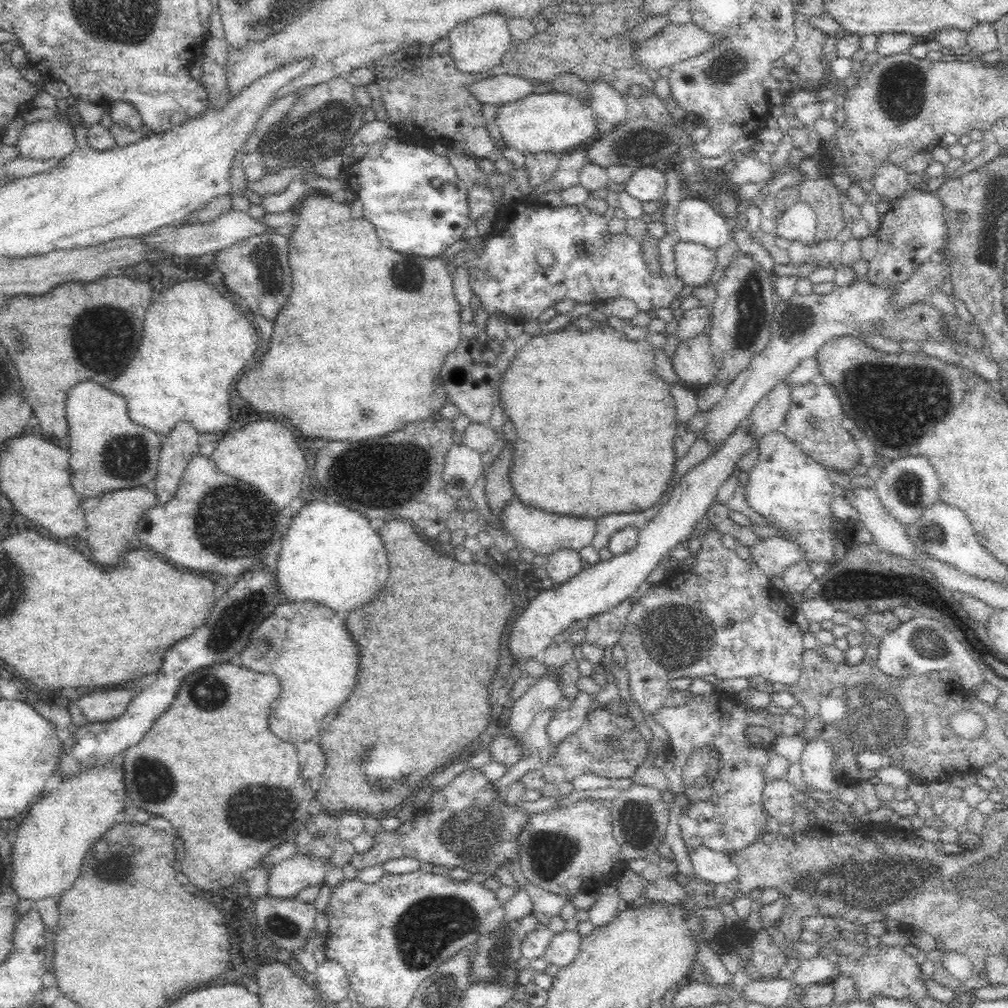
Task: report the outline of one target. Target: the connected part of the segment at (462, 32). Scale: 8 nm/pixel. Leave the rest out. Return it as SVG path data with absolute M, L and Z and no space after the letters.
M492 9L477 14L464 22L459 22L448 34L449 53L452 55L456 67L466 73L477 73L500 66L511 41L507 22L504 11L500 11L500 9Z

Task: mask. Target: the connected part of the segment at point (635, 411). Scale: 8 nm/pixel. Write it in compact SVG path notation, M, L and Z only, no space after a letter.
M584 303L574 308L578 316L572 316L572 321L558 332L546 335L538 334L517 352L510 362L509 368L501 374L497 386L498 396L506 410L507 419L512 418L516 424L516 452L511 468L510 482L513 494L525 505L533 506L549 513L556 513L576 518L595 520L606 514L643 512L652 508L670 489L670 482L676 470L674 438L679 434L676 423L675 402L669 384L655 371L656 350L645 339L629 340L624 332L614 330L608 322L602 322L602 316L590 316L596 311L596 303Z

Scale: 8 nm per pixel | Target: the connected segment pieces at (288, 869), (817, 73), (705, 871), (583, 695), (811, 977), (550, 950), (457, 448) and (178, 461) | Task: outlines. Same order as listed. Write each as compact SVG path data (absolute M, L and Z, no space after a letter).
M296 854L270 868L267 895L280 901L295 899L303 888L322 884L325 872L326 864Z
M795 14L796 42L789 51L798 54L798 62L788 68L798 76L798 86L790 88L790 93L820 89L826 74L826 65L820 60L826 35L806 24L803 18L804 15Z
M698 846L698 848L690 848L688 855L695 874L702 880L726 884L736 878L736 866L732 864L729 856L722 852Z
M578 691L568 700L564 707L553 714L552 720L547 724L546 732L550 738L550 745L546 752L542 752L543 761L546 759L546 753L561 742L563 738L572 735L578 731L580 726L587 723L592 704L597 704L596 693Z
M815 956L800 960L798 968L792 975L793 984L807 987L811 984L826 983L833 981L834 976L838 975L840 968L834 956Z
M568 929L554 934L543 957L558 968L570 966L580 952L581 937L578 931Z
M464 443L450 445L445 454L442 477L446 494L456 500L468 499L468 494L479 480L478 476L483 469L480 457L481 453Z
M178 422L170 434L165 435L158 464L158 472L152 485L157 504L172 500L182 482L188 461L200 452L200 432L190 422Z

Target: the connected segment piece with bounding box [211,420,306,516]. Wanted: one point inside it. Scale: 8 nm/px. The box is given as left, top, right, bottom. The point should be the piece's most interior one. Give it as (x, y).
(264, 454)

